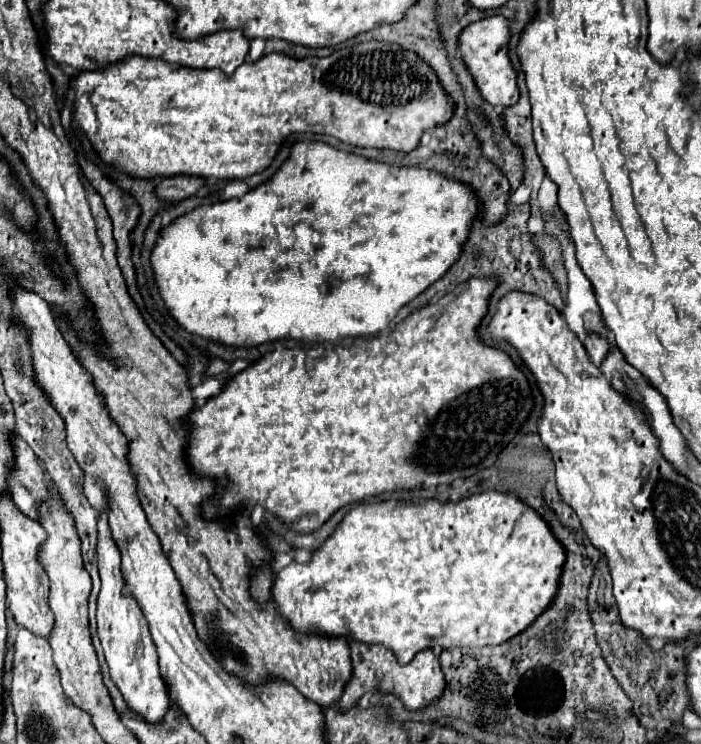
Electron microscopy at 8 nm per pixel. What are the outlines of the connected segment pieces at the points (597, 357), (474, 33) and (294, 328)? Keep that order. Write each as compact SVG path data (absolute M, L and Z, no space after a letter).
M589 334L589 338L583 342L587 348L587 354L591 358L591 362L595 366L601 366L601 362L607 358L609 354L609 344L605 338L601 338L599 334Z
M489 16L477 20L475 24L469 24L465 32L461 32L459 44L461 58L465 60L465 66L481 92L481 98L493 106L513 106L519 100L517 76L507 56L507 44L509 44L509 24L503 16Z
M295 142L289 150L287 160L277 168L277 172L269 180L265 180L257 188L249 190L239 198L193 208L191 212L175 218L169 226L163 226L159 230L155 248L151 250L149 262L155 274L159 294L163 296L163 302L167 306L167 312L189 334L197 334L201 338L221 342L225 346L245 346L245 348L259 346L263 342L275 342L275 340L297 340L309 346L317 346L325 342L327 344L337 342L341 338L373 336L385 330L401 306L411 302L427 286L439 280L449 270L449 266L457 260L461 246L467 240L469 228L477 214L479 214L479 204L477 198L471 194L471 190L465 184L451 180L443 174L437 174L433 170L389 166L383 162L367 160L351 152L335 150L333 146L323 142Z

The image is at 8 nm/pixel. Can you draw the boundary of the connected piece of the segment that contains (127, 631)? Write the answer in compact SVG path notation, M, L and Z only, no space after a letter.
M99 516L99 544L97 544L97 558L99 558L99 576L101 576L101 592L97 600L97 624L99 624L99 640L105 652L105 660L109 664L111 680L123 694L127 706L141 716L147 724L161 724L165 712L169 710L169 698L165 690L165 682L159 674L157 652L151 640L149 628L137 602L131 596L123 596L123 576L121 576L121 554L117 544L111 538L111 530L107 524L107 516Z

